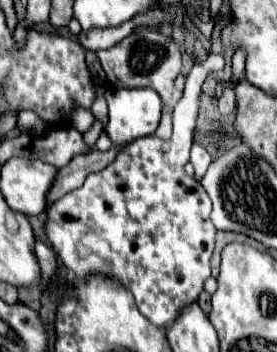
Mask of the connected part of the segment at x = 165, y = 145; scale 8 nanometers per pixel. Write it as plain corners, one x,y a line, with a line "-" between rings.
211,53
205,62
192,67
184,85
184,97
174,109
176,129
170,139
164,141
156,135
148,135
126,145
108,167
100,173
92,173
80,189
64,195
48,211
46,235
66,269
78,281
84,281
90,273
104,273
120,279
132,291
140,313
158,327
166,327
176,319
184,305
194,303
204,291
204,281
210,277
210,257
216,235
216,227
210,221
212,203
208,201
204,187
194,177
186,175
184,165
188,163
190,147
194,143
192,133
198,119
200,87
210,73
222,70
224,66
224,57

